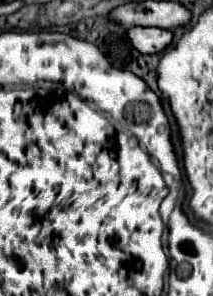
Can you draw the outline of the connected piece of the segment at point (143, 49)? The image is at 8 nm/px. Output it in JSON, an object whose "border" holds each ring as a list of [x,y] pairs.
{"border":[[[129,28],[127,32],[131,44],[141,54],[161,54],[167,50],[167,46],[173,42],[173,32],[161,30],[161,28]]]}

